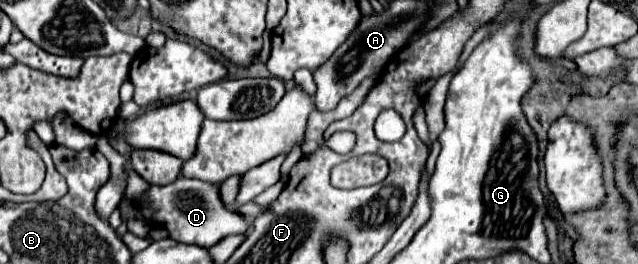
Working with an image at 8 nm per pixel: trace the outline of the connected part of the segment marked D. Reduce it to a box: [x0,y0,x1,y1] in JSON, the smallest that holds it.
[138,176,252,248]

